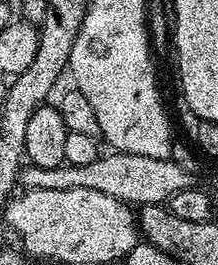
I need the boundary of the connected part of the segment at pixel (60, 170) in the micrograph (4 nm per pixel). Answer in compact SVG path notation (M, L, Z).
M111 151L99 155L91 163L83 165L60 165L43 168L38 165L24 164L18 177L18 184L25 189L35 190L73 190L83 187L87 190L101 191L128 205L159 205L168 202L174 194L194 186L194 174L177 165L170 158L159 160L145 155L131 155L127 152Z

